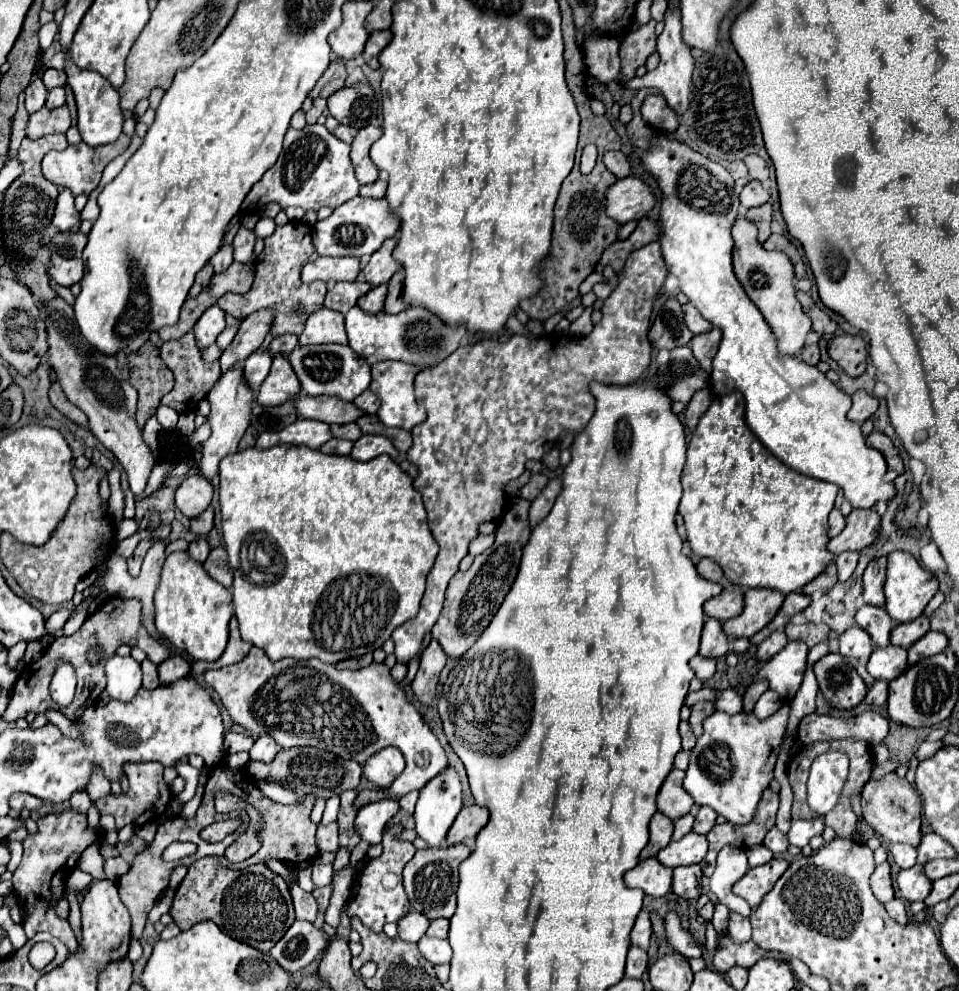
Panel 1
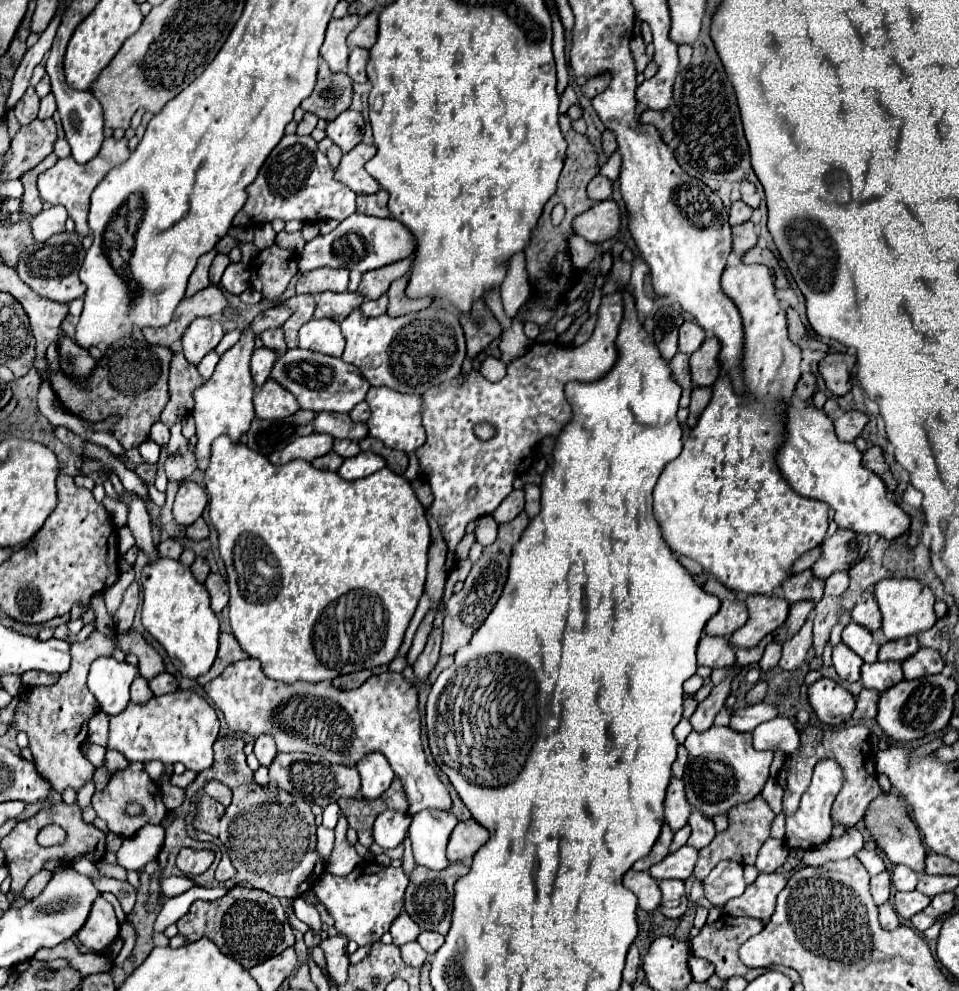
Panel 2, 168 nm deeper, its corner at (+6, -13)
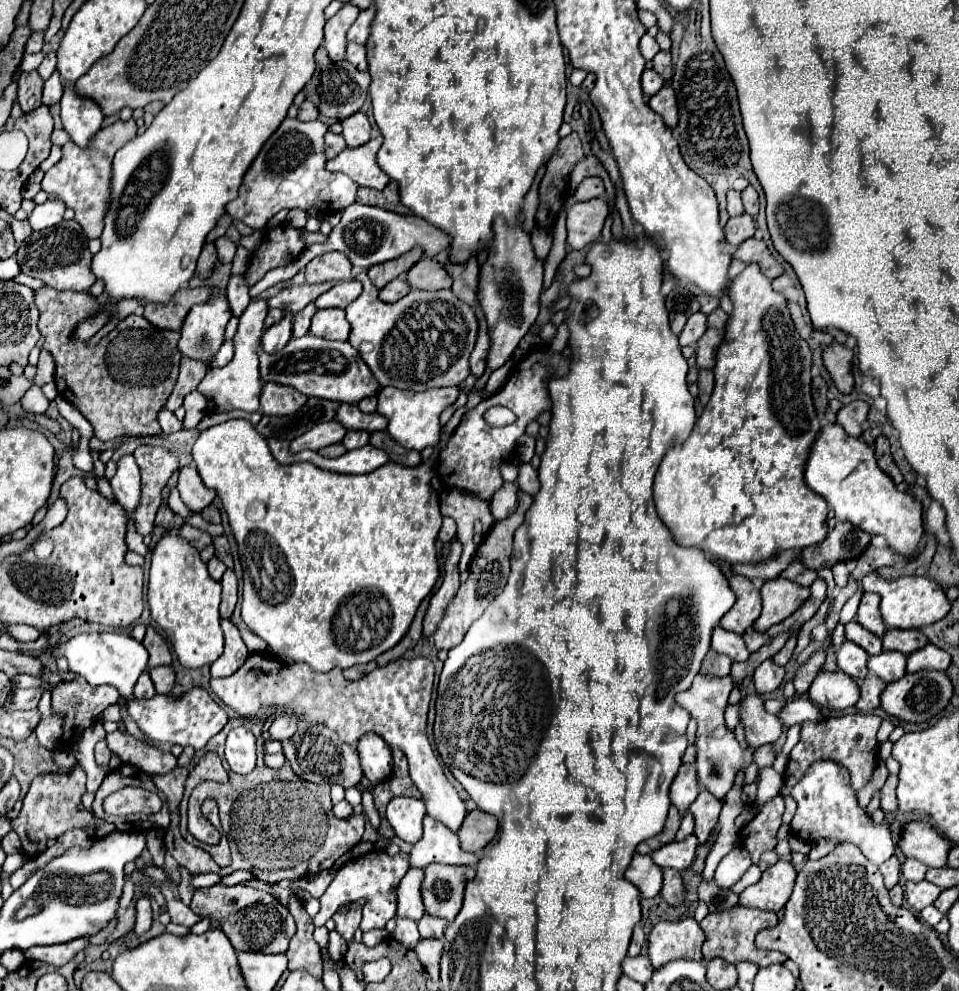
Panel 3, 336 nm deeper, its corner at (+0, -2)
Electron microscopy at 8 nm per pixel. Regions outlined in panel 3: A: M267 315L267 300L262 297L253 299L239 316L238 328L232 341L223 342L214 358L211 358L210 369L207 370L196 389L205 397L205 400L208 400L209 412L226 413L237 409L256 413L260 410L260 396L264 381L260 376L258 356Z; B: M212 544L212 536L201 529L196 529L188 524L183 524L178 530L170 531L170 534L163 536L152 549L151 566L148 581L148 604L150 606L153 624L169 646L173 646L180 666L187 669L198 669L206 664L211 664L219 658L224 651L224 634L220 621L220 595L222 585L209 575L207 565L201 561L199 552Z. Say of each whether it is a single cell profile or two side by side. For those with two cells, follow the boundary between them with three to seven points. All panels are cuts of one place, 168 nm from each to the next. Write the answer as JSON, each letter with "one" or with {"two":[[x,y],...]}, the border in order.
{"A":{"two":[[232,341],[233,354],[231,358],[222,366],[212,366],[210,368]]},"B":{"two":[[175,531],[187,541],[199,551]]}}

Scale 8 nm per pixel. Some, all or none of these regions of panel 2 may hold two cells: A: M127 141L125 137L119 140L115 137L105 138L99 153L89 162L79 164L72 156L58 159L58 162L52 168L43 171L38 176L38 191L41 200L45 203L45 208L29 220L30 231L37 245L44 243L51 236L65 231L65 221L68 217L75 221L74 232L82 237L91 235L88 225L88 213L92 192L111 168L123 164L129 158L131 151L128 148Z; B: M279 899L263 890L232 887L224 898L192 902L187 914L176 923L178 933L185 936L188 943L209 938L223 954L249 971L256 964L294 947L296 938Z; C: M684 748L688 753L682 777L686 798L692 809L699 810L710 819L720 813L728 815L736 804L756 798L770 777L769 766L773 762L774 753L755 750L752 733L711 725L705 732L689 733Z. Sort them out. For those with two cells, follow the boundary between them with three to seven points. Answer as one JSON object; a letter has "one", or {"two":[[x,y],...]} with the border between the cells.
{"A":{"two":[[45,206],[59,204],[65,209],[68,216]]},"B":"one","C":"one"}

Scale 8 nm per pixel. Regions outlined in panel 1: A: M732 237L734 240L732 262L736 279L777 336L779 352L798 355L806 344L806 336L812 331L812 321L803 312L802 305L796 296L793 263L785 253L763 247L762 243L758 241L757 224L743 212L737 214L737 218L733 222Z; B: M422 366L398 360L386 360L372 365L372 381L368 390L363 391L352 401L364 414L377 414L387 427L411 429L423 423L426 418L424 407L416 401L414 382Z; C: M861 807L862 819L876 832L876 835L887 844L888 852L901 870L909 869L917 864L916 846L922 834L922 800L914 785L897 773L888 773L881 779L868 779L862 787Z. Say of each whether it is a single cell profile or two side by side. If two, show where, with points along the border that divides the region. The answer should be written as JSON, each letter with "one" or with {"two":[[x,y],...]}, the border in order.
{"A":"one","B":{"two":[[368,390],[379,400],[377,413]]},"C":{"two":[[887,844],[890,842],[907,842],[915,846]]}}

